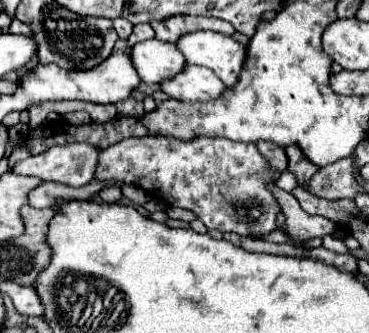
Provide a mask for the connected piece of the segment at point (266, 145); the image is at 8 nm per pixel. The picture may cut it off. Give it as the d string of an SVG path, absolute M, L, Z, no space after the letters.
M257 141L255 143L259 153L269 161L269 167L273 167L273 171L277 175L281 175L287 169L287 155L283 151L283 147L271 143L271 141Z

